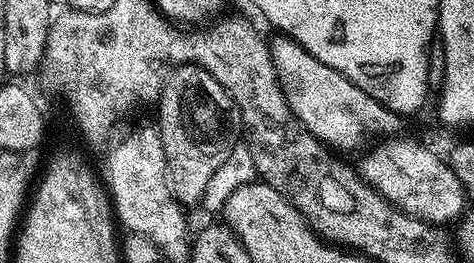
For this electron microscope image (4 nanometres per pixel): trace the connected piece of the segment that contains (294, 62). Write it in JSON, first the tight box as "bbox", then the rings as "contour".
{"bbox":[269,36,400,147],"contour":[[[274,36],[269,39],[270,59],[276,68],[276,76],[284,96],[288,100],[288,108],[312,132],[315,138],[329,147],[358,146],[365,140],[366,134],[378,134],[389,126],[400,122],[399,115],[393,114],[375,98],[369,98],[352,80],[348,80],[336,68],[328,68],[328,64],[320,64],[316,56],[292,39],[285,36]]]}

